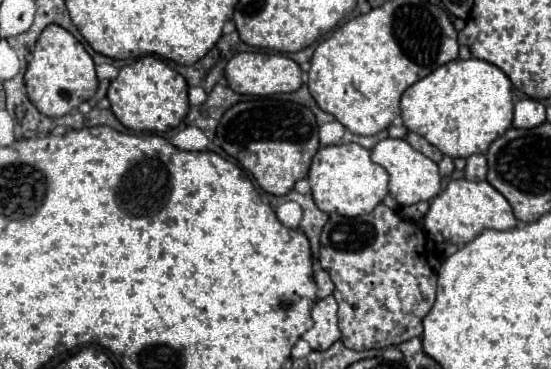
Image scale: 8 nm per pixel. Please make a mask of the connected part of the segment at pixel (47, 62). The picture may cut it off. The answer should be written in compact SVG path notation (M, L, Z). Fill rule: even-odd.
M50 24L40 34L36 48L32 52L32 62L26 68L24 82L30 102L50 118L60 118L70 110L78 108L80 102L90 100L96 94L98 78L94 72L94 60L84 50L84 46L62 26Z

